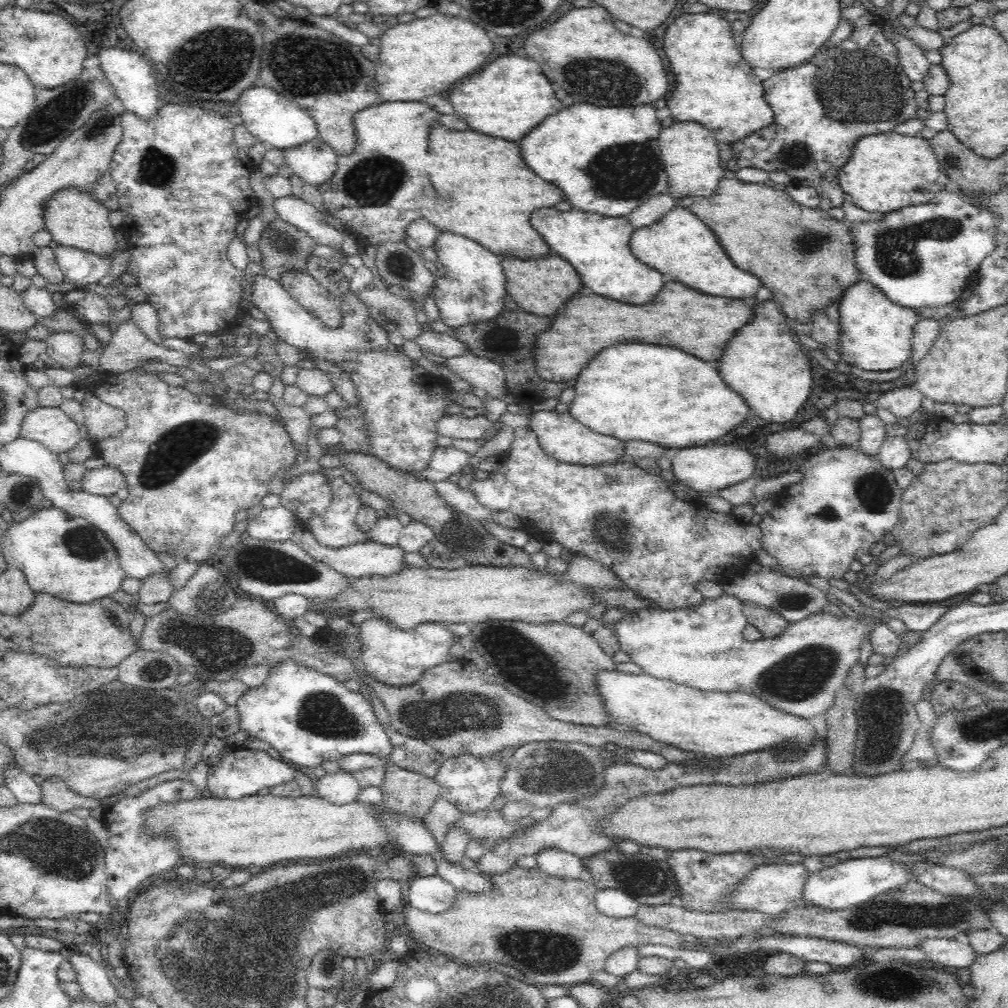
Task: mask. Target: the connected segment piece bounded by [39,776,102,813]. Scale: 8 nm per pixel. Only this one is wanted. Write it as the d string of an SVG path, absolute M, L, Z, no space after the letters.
M59 776L45 778L39 785L42 794L41 803L58 810L60 813L69 813L73 808L83 808L89 811L102 808L101 800L79 796L68 791L66 783Z

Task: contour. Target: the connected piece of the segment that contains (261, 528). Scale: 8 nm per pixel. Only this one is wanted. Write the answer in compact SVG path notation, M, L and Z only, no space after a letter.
M279 504L275 509L261 508L252 513L247 531L252 538L278 542L288 540L297 526L299 525L294 515Z

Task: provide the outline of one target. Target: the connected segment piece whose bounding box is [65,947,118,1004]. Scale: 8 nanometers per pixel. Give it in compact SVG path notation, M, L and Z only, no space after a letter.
M70 947L65 955L75 970L75 982L80 986L81 992L92 1000L102 1004L112 1004L116 1000L116 987L112 985L108 975L108 968L94 962L90 956L76 951Z

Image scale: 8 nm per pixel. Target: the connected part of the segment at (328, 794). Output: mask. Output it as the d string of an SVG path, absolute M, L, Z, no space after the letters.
M342 770L332 774L326 773L314 787L317 797L336 805L358 801L360 791L361 786L352 773Z

